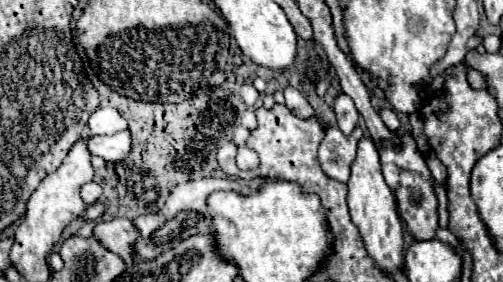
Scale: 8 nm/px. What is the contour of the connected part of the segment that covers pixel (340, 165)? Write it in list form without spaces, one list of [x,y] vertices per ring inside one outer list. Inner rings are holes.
[[[356,126],[352,134],[342,134],[338,128],[328,128],[318,150],[318,160],[328,178],[348,182],[350,164],[356,156],[356,144],[362,138],[362,128]],[[322,152],[322,158],[320,158]]]

